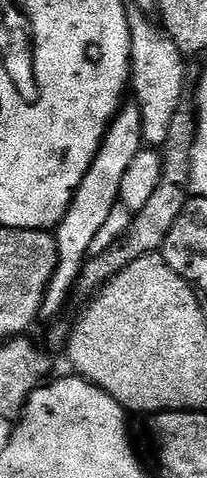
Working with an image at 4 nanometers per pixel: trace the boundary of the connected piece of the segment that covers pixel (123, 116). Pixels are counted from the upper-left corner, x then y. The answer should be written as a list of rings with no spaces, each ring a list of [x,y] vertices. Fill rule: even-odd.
[[[127,102],[119,109],[119,113],[112,118],[107,133],[103,135],[101,146],[85,174],[81,178],[81,186],[73,194],[73,202],[65,214],[65,218],[54,229],[53,235],[57,242],[59,261],[53,278],[47,283],[47,292],[43,296],[42,315],[55,316],[67,304],[71,292],[76,291],[79,282],[79,272],[83,268],[84,260],[88,259],[93,238],[97,238],[97,230],[109,219],[109,214],[116,204],[120,203],[121,182],[128,173],[133,158],[145,148],[142,136],[142,114],[135,102]]]

